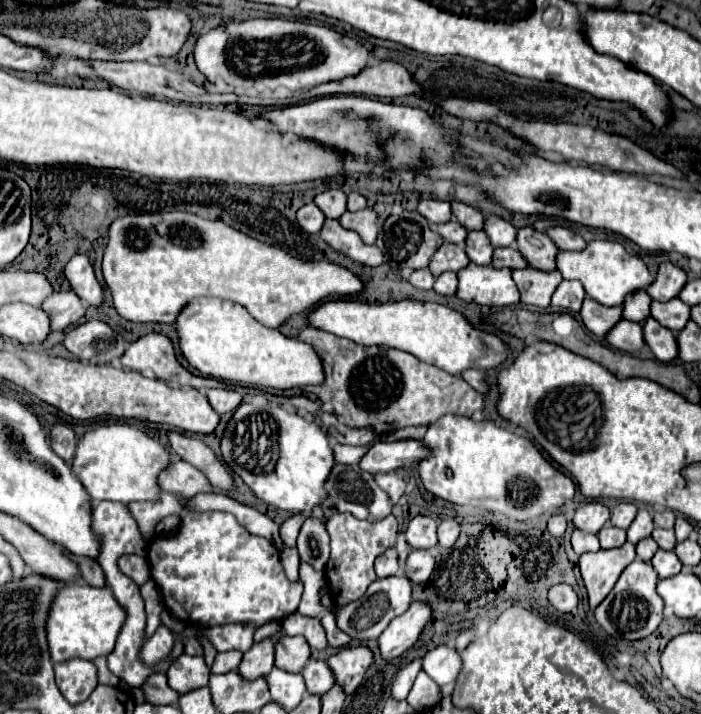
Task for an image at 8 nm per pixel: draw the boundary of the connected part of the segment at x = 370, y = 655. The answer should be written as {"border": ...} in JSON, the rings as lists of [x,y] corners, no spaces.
{"border":[[[364,644],[342,648],[328,658],[328,666],[334,672],[336,682],[344,686],[346,694],[352,694],[360,686],[372,662],[374,662],[374,652]]]}

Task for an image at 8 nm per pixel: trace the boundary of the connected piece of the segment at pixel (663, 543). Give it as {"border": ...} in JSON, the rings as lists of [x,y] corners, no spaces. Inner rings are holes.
{"border":[[[656,528],[656,530],[652,532],[652,538],[656,540],[656,544],[658,544],[662,550],[674,550],[674,546],[676,546],[674,530],[662,530],[662,528]]]}

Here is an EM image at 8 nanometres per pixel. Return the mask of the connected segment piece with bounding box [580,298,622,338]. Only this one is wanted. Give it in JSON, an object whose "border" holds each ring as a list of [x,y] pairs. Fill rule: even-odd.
{"border":[[[584,298],[580,316],[590,332],[594,332],[598,338],[604,338],[612,324],[616,324],[622,318],[622,308],[604,308],[602,304],[596,304],[596,300]]]}

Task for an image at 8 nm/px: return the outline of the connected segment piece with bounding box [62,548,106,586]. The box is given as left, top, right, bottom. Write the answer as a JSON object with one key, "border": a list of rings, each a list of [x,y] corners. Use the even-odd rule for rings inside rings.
{"border":[[[62,548],[62,552],[70,558],[70,560],[76,560],[78,562],[78,568],[80,568],[80,574],[82,578],[90,584],[90,586],[106,586],[104,584],[104,572],[100,568],[100,564],[94,560],[94,558],[88,558],[88,556],[76,556],[68,550]]]}

